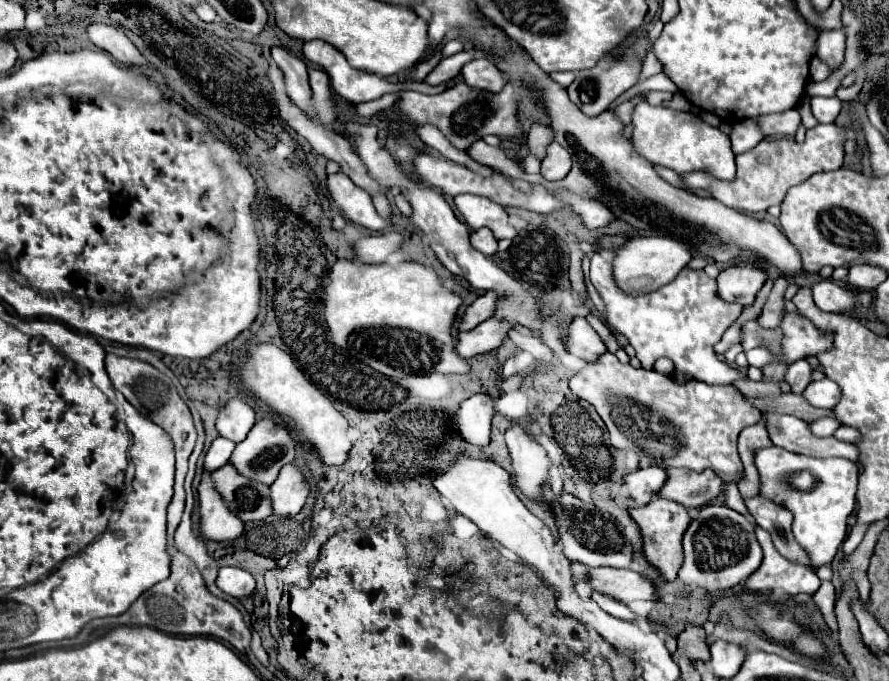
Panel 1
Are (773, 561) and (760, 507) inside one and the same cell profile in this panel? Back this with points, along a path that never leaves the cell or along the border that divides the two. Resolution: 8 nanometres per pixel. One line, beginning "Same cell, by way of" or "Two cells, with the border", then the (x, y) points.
Two cells, with the border (755, 526), (760, 526), (770, 533), (775, 548), (787, 560), (811, 566)

